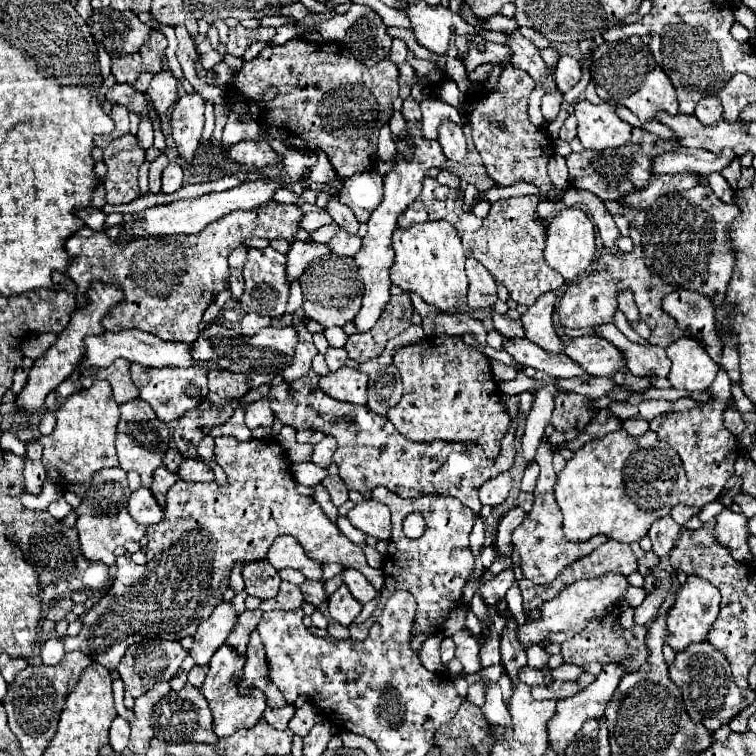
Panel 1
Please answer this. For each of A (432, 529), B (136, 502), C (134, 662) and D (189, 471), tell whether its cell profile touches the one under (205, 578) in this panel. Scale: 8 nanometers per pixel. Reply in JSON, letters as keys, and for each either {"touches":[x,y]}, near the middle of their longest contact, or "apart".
{"A":{"touches":[385,579]},"B":{"touches":[158,521]},"C":{"touches":[141,640]},"D":{"touches":[195,482]}}

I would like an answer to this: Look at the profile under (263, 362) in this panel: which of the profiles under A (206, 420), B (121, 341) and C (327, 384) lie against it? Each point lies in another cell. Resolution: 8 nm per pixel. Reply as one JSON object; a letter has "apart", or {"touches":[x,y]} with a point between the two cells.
{"A":{"touches":[246,373]},"B":{"touches":[201,360]},"C":"apart"}

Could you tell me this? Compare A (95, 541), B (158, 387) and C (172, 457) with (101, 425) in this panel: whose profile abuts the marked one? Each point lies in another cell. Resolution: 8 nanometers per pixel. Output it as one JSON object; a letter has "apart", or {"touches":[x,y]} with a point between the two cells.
{"A":{"touches":[94,473]},"B":"apart","C":"apart"}

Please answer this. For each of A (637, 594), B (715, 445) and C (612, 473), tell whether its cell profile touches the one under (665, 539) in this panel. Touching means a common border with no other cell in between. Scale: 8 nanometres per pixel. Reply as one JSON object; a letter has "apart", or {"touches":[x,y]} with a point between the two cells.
{"A":"apart","B":"apart","C":{"touches":[655,520]}}

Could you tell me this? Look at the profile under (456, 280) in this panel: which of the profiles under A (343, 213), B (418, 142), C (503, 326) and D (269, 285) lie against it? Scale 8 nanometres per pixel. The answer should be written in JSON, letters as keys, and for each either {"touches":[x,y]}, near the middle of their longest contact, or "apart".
{"A":"apart","B":{"touches":[393,258]},"C":"apart","D":"apart"}

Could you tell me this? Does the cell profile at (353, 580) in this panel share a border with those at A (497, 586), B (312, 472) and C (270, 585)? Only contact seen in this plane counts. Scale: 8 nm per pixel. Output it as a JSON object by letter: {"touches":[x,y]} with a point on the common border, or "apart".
{"A":"apart","B":"apart","C":"apart"}

